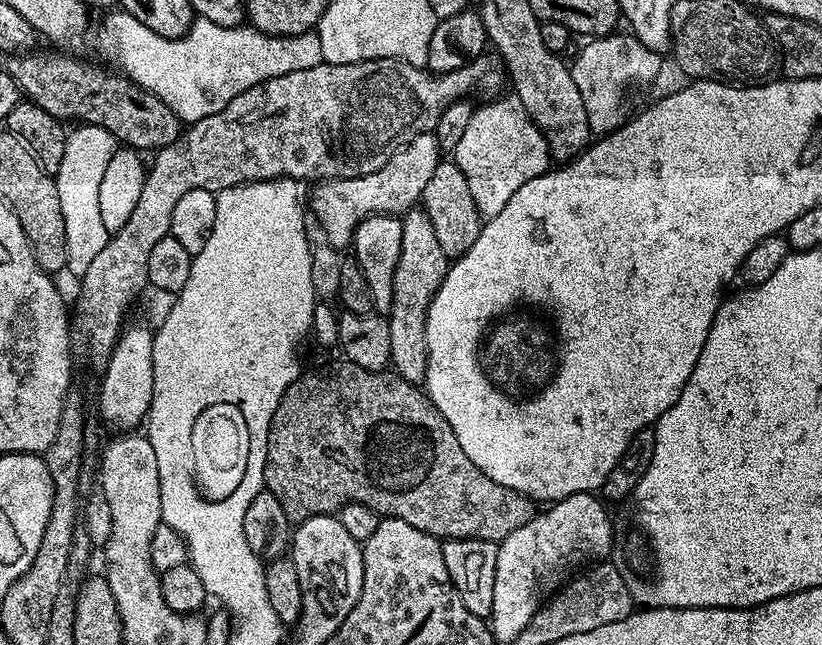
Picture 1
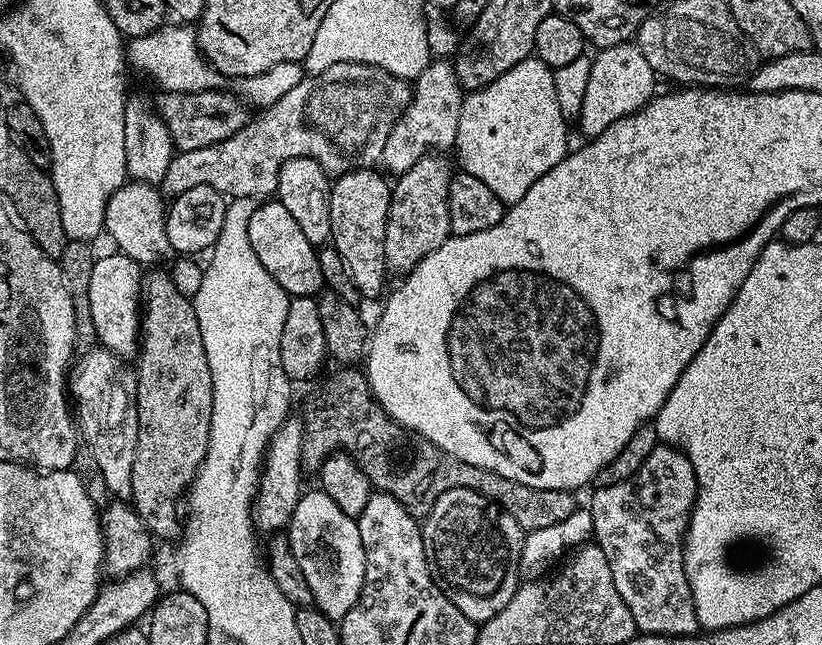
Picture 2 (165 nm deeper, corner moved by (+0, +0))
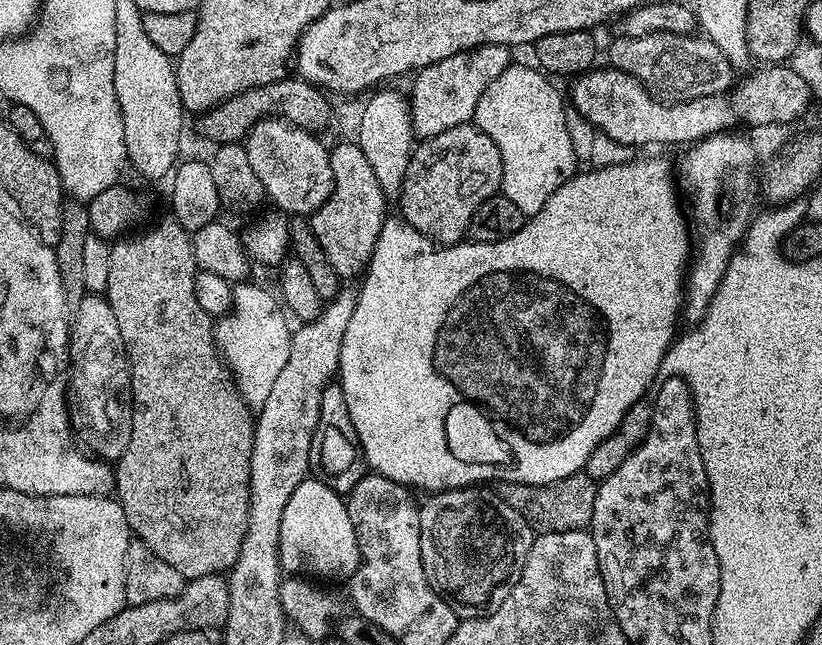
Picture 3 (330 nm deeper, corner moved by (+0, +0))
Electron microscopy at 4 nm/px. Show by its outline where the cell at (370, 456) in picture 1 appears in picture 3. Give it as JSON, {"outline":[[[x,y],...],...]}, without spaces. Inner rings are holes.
{"outline":[[[583,470],[570,474],[558,482],[549,484],[519,484],[518,482],[499,481],[494,491],[506,506],[514,506],[522,518],[531,526],[533,533],[541,532],[578,532],[587,529],[592,523],[594,498],[597,481],[591,480]]]}

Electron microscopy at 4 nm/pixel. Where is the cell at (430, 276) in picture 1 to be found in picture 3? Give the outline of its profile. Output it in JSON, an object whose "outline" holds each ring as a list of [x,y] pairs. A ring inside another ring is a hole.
{"outline":[[[475,123],[454,126],[454,130],[442,130],[442,134],[421,139],[412,149],[410,166],[406,166],[406,178],[399,185],[399,215],[414,230],[429,236],[437,245],[447,246],[459,244],[468,236],[470,218],[474,218],[474,210],[486,202],[486,198],[500,192],[502,182],[502,154],[498,154],[498,146],[494,146],[494,138],[486,134]]]}

